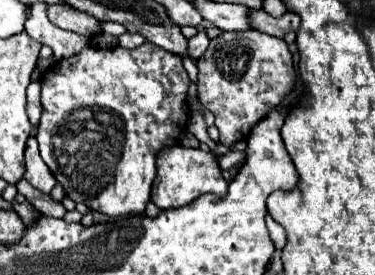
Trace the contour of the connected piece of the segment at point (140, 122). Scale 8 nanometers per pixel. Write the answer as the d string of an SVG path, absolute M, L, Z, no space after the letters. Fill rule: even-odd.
M144 42L142 46L134 48L134 50L126 50L122 46L116 48L94 48L94 46L86 46L80 54L64 58L60 62L56 62L52 68L46 70L46 74L42 74L42 118L38 124L38 134L36 140L40 144L40 156L42 160L48 164L48 168L52 170L56 182L64 188L66 196L70 200L74 200L76 204L82 202L86 204L90 210L106 214L110 218L118 218L118 216L134 216L134 214L144 214L146 204L150 202L150 188L152 188L152 180L156 176L156 152L160 152L164 146L176 146L180 134L186 128L186 120L188 120L188 74L182 66L182 58L174 56L172 52L166 52L162 48L158 48L152 42Z

